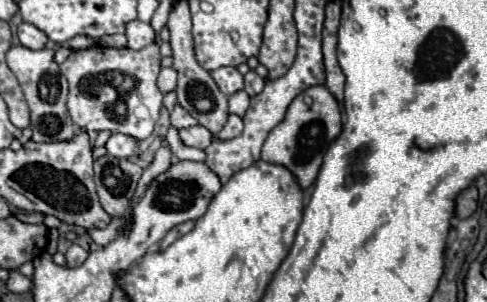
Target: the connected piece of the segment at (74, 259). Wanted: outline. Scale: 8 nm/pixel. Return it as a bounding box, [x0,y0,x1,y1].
[65,244,89,268]

